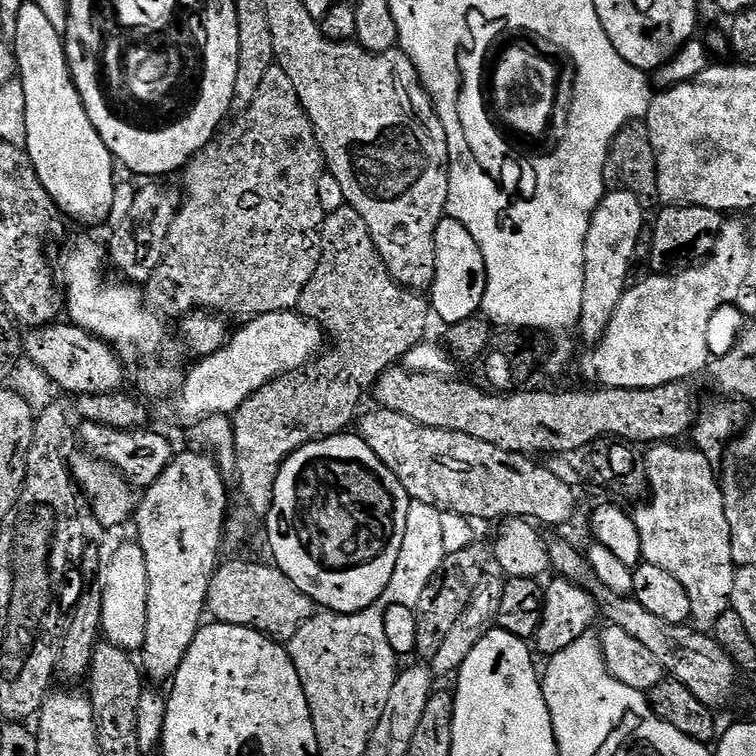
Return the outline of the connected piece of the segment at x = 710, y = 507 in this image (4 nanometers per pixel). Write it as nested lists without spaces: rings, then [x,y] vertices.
[[[657,442],[647,449],[650,495],[640,505],[645,504],[634,512],[634,519],[641,539],[643,563],[662,566],[662,570],[674,574],[674,578],[682,582],[686,594],[690,597],[692,620],[700,626],[711,626],[732,607],[734,578],[738,565],[732,557],[732,531],[730,522],[726,522],[724,495],[720,489],[717,469],[704,452],[692,446],[679,448],[680,446],[676,442]]]

